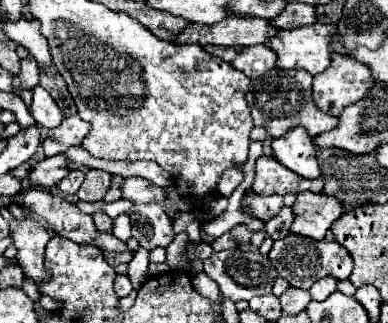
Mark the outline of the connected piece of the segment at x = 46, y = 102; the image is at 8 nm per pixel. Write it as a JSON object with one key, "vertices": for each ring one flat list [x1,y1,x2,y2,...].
{"vertices":[[35,86,33,88,33,104,31,104,31,116,35,118,35,122,43,128,55,128,59,126,59,122,63,120,63,114,57,106,57,102,51,98,51,94,41,88]]}

